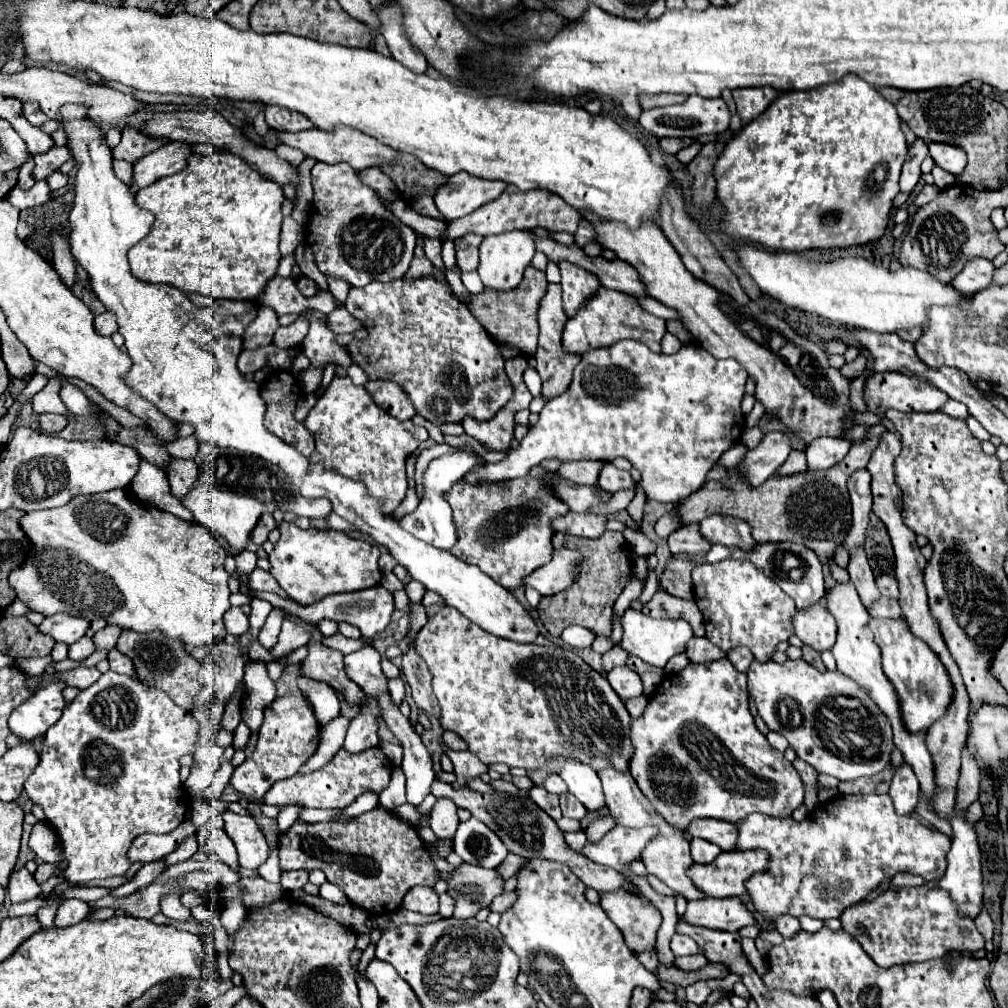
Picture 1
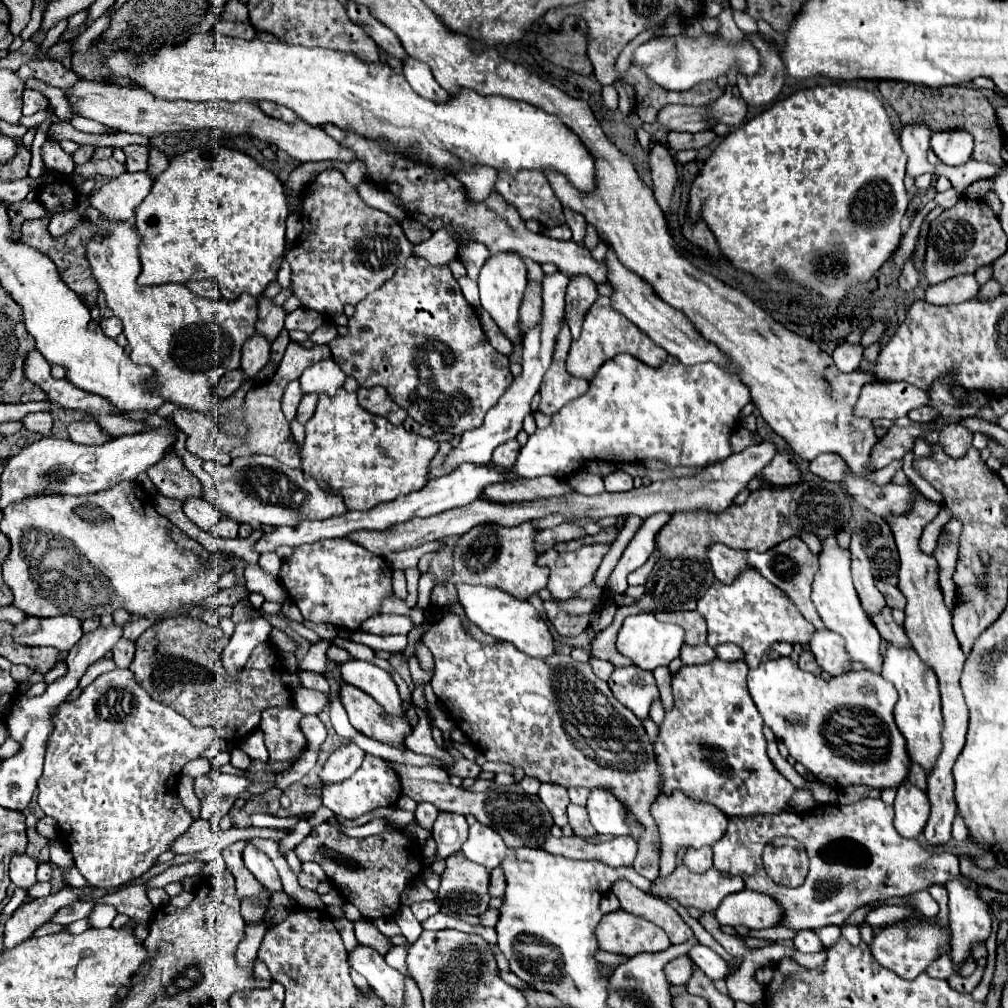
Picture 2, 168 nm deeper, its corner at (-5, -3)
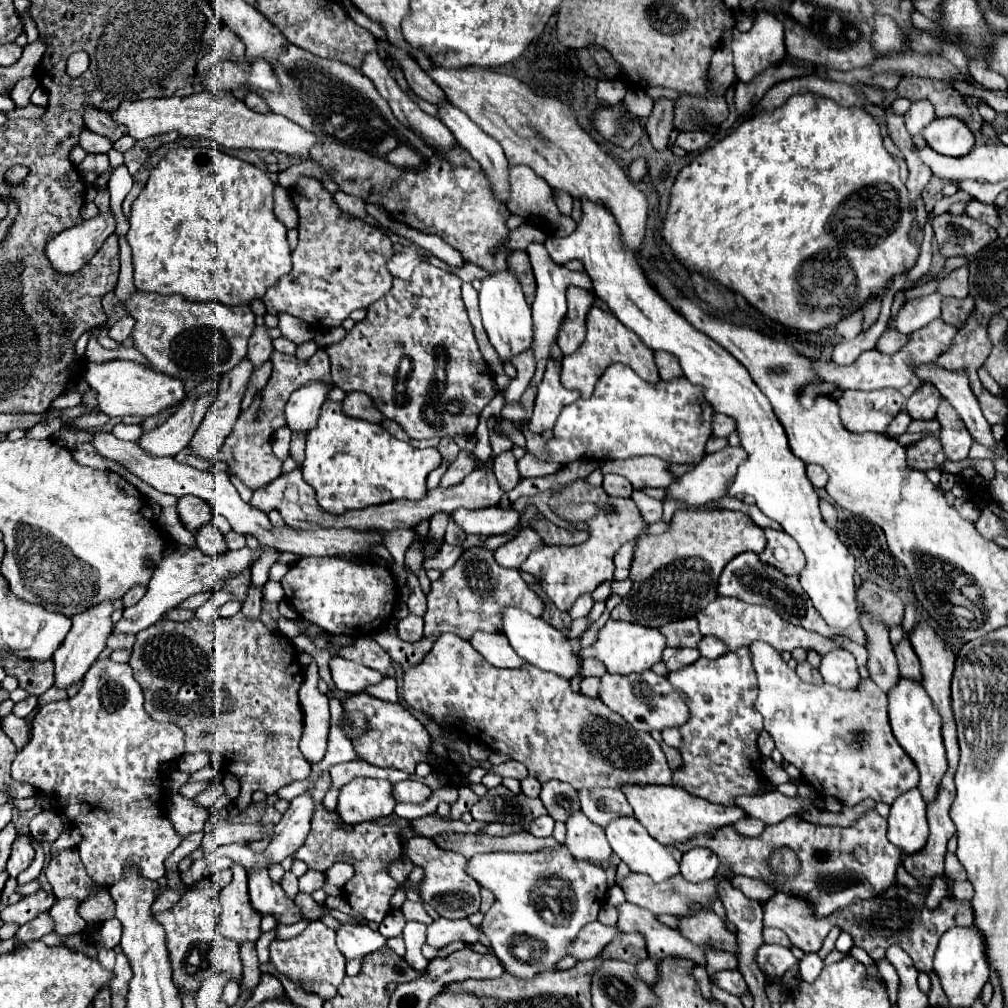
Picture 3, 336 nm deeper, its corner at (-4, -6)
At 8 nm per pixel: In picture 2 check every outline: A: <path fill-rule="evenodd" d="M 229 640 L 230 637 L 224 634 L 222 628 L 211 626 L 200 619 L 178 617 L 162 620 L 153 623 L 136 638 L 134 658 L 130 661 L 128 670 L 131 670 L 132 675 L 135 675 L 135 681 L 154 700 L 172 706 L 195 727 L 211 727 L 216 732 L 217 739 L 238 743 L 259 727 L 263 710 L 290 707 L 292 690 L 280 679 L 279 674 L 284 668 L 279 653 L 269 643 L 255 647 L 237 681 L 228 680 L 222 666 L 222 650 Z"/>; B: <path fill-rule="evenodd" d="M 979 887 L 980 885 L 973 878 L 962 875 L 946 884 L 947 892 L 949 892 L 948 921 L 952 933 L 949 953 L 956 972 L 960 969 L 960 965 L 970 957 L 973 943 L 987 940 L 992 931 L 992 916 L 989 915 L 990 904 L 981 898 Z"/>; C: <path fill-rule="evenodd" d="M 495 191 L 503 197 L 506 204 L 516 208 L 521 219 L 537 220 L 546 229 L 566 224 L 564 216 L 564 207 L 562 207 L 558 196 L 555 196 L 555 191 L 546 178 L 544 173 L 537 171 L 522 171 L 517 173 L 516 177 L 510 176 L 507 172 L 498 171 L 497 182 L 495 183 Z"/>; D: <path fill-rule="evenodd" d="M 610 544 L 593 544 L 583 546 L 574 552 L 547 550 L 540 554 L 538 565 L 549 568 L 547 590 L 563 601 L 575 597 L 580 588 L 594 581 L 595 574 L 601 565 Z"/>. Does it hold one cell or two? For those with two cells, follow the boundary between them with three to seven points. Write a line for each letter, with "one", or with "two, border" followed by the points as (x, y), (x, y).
A: one
B: one
C: one
D: one

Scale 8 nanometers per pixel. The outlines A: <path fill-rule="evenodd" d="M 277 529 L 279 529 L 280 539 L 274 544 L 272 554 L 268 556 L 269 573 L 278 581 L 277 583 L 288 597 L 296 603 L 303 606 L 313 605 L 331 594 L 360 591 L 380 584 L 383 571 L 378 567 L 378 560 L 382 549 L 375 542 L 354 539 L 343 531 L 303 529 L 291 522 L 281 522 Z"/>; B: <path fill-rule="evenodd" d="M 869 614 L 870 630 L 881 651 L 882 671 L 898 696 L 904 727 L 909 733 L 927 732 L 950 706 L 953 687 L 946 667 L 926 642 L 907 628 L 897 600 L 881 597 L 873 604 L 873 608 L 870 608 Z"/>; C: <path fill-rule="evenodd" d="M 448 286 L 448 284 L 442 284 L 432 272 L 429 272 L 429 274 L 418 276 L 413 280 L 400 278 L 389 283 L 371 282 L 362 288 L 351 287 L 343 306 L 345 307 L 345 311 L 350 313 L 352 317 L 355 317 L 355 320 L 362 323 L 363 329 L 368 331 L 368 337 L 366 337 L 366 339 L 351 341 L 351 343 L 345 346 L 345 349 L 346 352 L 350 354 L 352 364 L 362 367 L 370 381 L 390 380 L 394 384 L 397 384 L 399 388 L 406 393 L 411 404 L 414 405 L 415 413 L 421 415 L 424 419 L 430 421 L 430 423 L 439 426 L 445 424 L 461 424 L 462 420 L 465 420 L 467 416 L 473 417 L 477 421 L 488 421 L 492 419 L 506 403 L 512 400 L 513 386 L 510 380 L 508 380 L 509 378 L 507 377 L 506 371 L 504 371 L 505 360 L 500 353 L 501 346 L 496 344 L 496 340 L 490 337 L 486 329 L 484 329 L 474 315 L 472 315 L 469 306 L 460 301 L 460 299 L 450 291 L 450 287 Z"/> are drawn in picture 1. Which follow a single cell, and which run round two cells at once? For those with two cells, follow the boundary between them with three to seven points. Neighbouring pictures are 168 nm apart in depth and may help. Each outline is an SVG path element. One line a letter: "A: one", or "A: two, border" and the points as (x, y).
A: one
B: two, border (871, 618), (887, 617), (902, 618)
C: one

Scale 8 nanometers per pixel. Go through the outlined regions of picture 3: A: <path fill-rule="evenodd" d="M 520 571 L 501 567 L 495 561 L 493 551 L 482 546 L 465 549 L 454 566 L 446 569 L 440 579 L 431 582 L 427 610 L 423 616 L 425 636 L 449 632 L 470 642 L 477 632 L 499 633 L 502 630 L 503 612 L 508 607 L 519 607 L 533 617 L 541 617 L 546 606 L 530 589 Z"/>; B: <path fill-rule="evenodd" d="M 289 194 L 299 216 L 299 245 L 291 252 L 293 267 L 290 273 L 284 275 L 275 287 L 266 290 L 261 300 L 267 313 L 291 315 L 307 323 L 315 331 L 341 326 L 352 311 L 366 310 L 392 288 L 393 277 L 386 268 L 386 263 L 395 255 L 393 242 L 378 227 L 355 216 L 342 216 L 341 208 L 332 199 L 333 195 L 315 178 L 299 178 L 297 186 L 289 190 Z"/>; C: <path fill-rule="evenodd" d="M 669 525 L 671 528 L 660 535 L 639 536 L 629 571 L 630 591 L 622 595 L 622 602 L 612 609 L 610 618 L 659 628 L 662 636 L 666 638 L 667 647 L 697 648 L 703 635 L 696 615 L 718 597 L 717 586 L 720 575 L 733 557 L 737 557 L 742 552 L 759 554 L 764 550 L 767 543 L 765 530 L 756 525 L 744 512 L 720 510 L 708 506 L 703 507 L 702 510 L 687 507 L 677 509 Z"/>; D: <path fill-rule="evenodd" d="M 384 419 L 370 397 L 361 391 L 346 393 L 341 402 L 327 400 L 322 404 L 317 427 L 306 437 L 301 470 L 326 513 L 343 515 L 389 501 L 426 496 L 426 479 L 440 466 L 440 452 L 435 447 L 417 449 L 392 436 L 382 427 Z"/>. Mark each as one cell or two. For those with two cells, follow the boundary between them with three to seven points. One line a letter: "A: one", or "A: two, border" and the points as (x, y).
A: one
B: one
C: two, border (695, 618), (689, 617), (674, 620), (667, 622), (659, 628)
D: two, border (341, 402), (340, 408), (347, 416), (354, 416), (380, 424)

